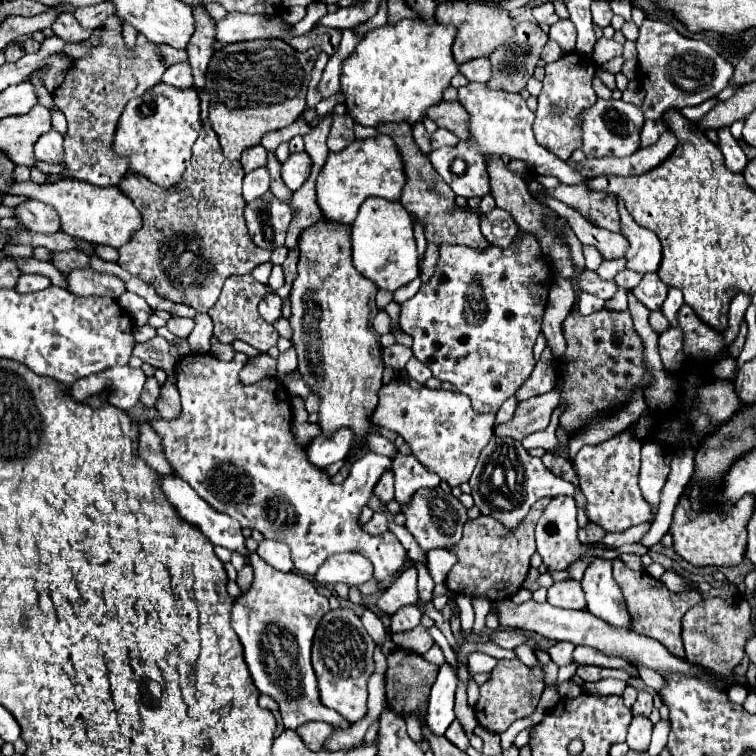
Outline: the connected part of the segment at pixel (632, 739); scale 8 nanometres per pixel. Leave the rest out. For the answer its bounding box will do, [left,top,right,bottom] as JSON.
[626,716,652,750]

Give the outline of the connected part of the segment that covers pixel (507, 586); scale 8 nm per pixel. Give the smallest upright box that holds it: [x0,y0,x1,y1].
[446,498,550,600]

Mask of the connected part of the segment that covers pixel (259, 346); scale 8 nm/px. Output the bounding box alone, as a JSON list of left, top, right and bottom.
[210,274,280,352]

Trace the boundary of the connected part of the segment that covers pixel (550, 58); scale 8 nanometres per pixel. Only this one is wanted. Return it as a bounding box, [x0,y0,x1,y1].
[542,40,562,64]

